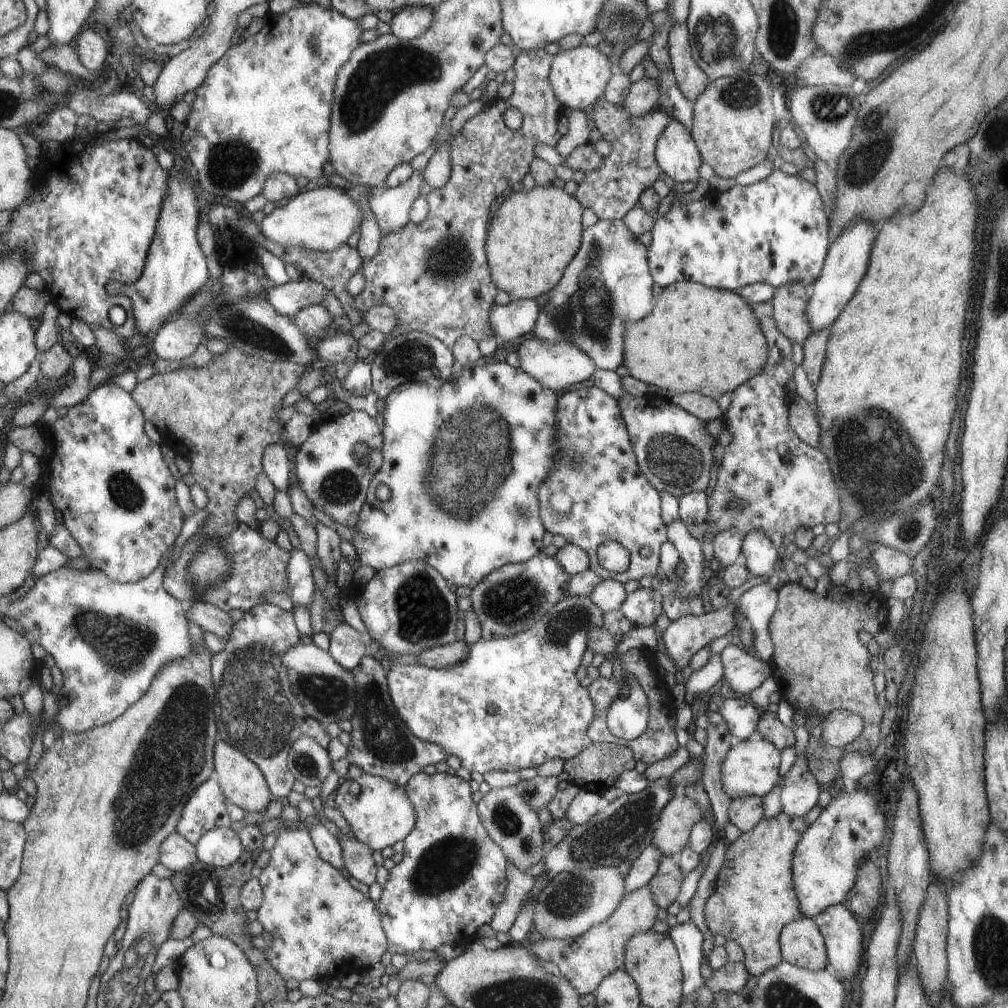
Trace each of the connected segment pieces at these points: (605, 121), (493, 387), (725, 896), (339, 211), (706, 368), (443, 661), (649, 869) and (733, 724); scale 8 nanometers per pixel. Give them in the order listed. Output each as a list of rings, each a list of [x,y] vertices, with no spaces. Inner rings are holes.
[[[599,99],[587,111],[590,110],[594,125],[602,133],[603,140],[612,144],[612,151],[598,170],[585,174],[586,178],[578,184],[575,198],[582,206],[590,208],[598,219],[623,220],[639,204],[641,195],[659,179],[657,142],[669,126],[670,117],[663,109],[654,109],[646,116],[634,118],[622,105],[610,104],[605,99]]]
[[[486,364],[486,366],[476,367],[474,370],[463,370],[460,375],[453,375],[443,386],[434,387],[432,384],[426,382],[408,382],[398,386],[386,399],[386,408],[382,413],[381,433],[383,436],[383,464],[380,469],[370,480],[366,501],[362,506],[361,513],[358,514],[358,524],[354,526],[352,535],[352,544],[359,552],[356,554],[356,567],[370,566],[375,571],[382,568],[389,568],[395,564],[401,564],[406,560],[424,560],[430,562],[442,576],[450,582],[450,585],[468,587],[474,589],[481,581],[486,578],[490,572],[500,569],[509,563],[522,563],[534,557],[542,548],[542,536],[544,536],[544,528],[542,526],[541,514],[538,510],[538,488],[540,484],[546,480],[548,472],[552,470],[555,459],[555,452],[559,450],[556,446],[556,438],[558,433],[556,430],[556,392],[545,388],[540,382],[537,382],[532,375],[527,374],[520,368],[512,368],[508,364]],[[381,484],[386,484],[391,488],[392,497],[386,502],[381,502],[376,496],[376,489]],[[444,486],[450,486],[450,490],[454,494],[458,494],[458,498],[452,498],[450,494],[444,494]],[[428,494],[438,496],[442,494],[442,500],[434,500]]]
[[[785,813],[775,818],[763,817],[754,829],[732,842],[728,842],[725,832],[718,828],[719,838],[726,842],[726,852],[716,875],[714,893],[704,906],[706,923],[712,934],[723,935],[744,950],[743,963],[748,973],[757,978],[784,961],[781,934],[787,925],[804,917],[795,891],[793,858],[796,844],[808,828],[804,817]]]
[[[328,185],[314,190],[302,189],[286,206],[274,208],[262,220],[262,236],[285,248],[306,248],[316,251],[332,251],[347,243],[350,234],[361,225],[362,210],[350,199],[346,190]]]
[[[692,281],[674,282],[673,285],[662,288],[662,293],[654,299],[654,304],[658,302],[658,306],[654,306],[654,314],[646,314],[641,320],[627,321],[625,326],[625,358],[622,364],[626,366],[629,376],[640,380],[646,385],[656,385],[662,389],[663,393],[673,391],[674,393],[700,392],[703,396],[719,400],[722,394],[732,393],[738,386],[746,383],[753,377],[762,373],[766,367],[768,360],[768,346],[763,331],[761,330],[759,321],[754,316],[752,308],[748,306],[748,302],[744,302],[744,298],[734,291],[727,289],[716,289],[708,287]]]
[[[465,641],[450,642],[422,650],[421,654],[416,655],[418,657],[416,665],[430,669],[446,668],[446,666],[454,666],[462,662],[466,656],[468,656],[468,645]]]
[[[648,844],[642,850],[642,854],[634,860],[630,872],[625,876],[624,894],[630,894],[630,892],[634,892],[642,886],[649,885],[650,880],[654,878],[654,874],[658,871],[662,858],[662,852],[654,844]]]
[[[742,698],[726,699],[719,713],[722,714],[730,733],[740,741],[748,739],[761,719],[758,708]]]

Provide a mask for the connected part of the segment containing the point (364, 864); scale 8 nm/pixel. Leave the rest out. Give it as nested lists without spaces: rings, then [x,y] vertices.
[[[340,830],[338,842],[341,846],[344,869],[360,883],[369,887],[376,883],[378,868],[374,861],[373,851],[354,836],[349,837]]]

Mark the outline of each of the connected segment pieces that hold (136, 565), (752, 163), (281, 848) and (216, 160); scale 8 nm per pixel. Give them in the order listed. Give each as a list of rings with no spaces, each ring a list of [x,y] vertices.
[[[109,380],[104,382],[104,384],[100,384],[90,394],[90,400],[74,406],[66,416],[58,418],[54,424],[42,426],[41,428],[42,432],[46,435],[45,450],[48,448],[48,451],[44,453],[44,457],[46,457],[50,464],[50,482],[47,493],[50,496],[52,504],[60,512],[64,510],[66,524],[68,524],[68,528],[70,528],[72,534],[76,536],[78,542],[84,546],[84,557],[90,560],[90,568],[98,568],[98,570],[106,572],[112,580],[124,583],[142,581],[142,578],[150,576],[156,570],[160,564],[160,560],[162,560],[162,556],[164,556],[164,552],[174,544],[174,540],[180,535],[178,530],[182,530],[182,522],[184,522],[181,508],[176,504],[177,492],[174,492],[174,476],[172,476],[172,472],[170,472],[170,468],[166,464],[168,460],[162,458],[160,446],[154,444],[146,436],[146,432],[144,432],[145,414],[140,408],[132,394]]]
[[[751,72],[736,77],[721,77],[706,86],[693,103],[691,135],[702,160],[722,178],[733,178],[767,160],[772,146],[772,84]]]
[[[299,827],[297,830],[284,829],[277,834],[277,837],[278,840],[276,840],[274,848],[270,850],[270,862],[268,862],[266,868],[262,870],[262,874],[260,874],[259,877],[259,882],[263,889],[263,900],[262,905],[257,911],[257,920],[262,924],[264,930],[273,937],[272,944],[269,945],[267,952],[264,952],[266,958],[268,958],[268,962],[272,964],[272,968],[274,968],[285,981],[289,978],[294,978],[298,982],[302,982],[302,980],[306,979],[322,979],[336,982],[349,973],[362,974],[363,971],[360,970],[360,968],[372,968],[376,962],[380,963],[384,952],[388,950],[389,940],[386,940],[387,935],[384,934],[385,930],[382,930],[384,924],[380,924],[381,912],[378,912],[380,908],[376,906],[376,901],[374,902],[368,895],[362,894],[362,892],[356,890],[356,888],[352,888],[350,882],[342,876],[342,872],[338,872],[337,867],[332,866],[330,862],[326,862],[326,860],[318,854],[317,848],[314,847],[313,838],[309,834],[309,828]]]
[[[312,2],[312,4],[306,3],[298,6],[294,10],[288,10],[282,16],[274,16],[274,14],[269,12],[266,15],[266,22],[258,34],[250,36],[243,42],[238,43],[237,46],[231,46],[229,50],[226,50],[226,54],[210,66],[202,83],[193,91],[195,99],[190,103],[192,110],[188,120],[185,121],[186,128],[182,132],[182,141],[186,144],[186,152],[188,152],[190,160],[192,160],[192,164],[198,170],[198,180],[202,189],[216,197],[244,205],[248,200],[262,193],[266,178],[269,178],[270,174],[282,172],[294,177],[308,177],[308,179],[322,177],[322,168],[330,160],[329,145],[330,134],[332,133],[332,107],[337,73],[343,65],[346,65],[346,62],[349,62],[356,46],[360,45],[360,34],[362,34],[362,28],[360,28],[360,24],[356,20],[350,20],[350,18],[343,16],[332,7],[324,8],[324,6],[316,4],[316,2]]]

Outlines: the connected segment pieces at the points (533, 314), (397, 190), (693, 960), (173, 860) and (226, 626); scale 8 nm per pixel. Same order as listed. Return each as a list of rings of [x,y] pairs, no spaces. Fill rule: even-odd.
[[[519,299],[509,304],[495,305],[489,317],[494,337],[500,341],[516,340],[534,328],[540,314],[536,299]]]
[[[414,170],[406,182],[393,188],[370,188],[370,208],[384,234],[396,232],[409,222],[409,212],[426,183],[424,170]]]
[[[689,920],[684,924],[677,924],[672,927],[668,933],[668,936],[673,940],[674,946],[677,946],[678,954],[681,958],[681,969],[682,969],[682,1001],[680,1005],[684,1003],[683,998],[690,995],[692,992],[705,986],[704,978],[700,973],[700,966],[704,960],[704,954],[702,953],[702,944],[705,936],[698,930],[696,924]]]
[[[177,831],[166,836],[160,844],[160,863],[172,872],[178,872],[188,868],[197,861],[197,851],[186,838],[182,837]]]
[[[202,601],[187,605],[189,622],[200,626],[200,630],[210,632],[224,641],[232,632],[235,624],[229,614],[219,610],[216,606]]]

